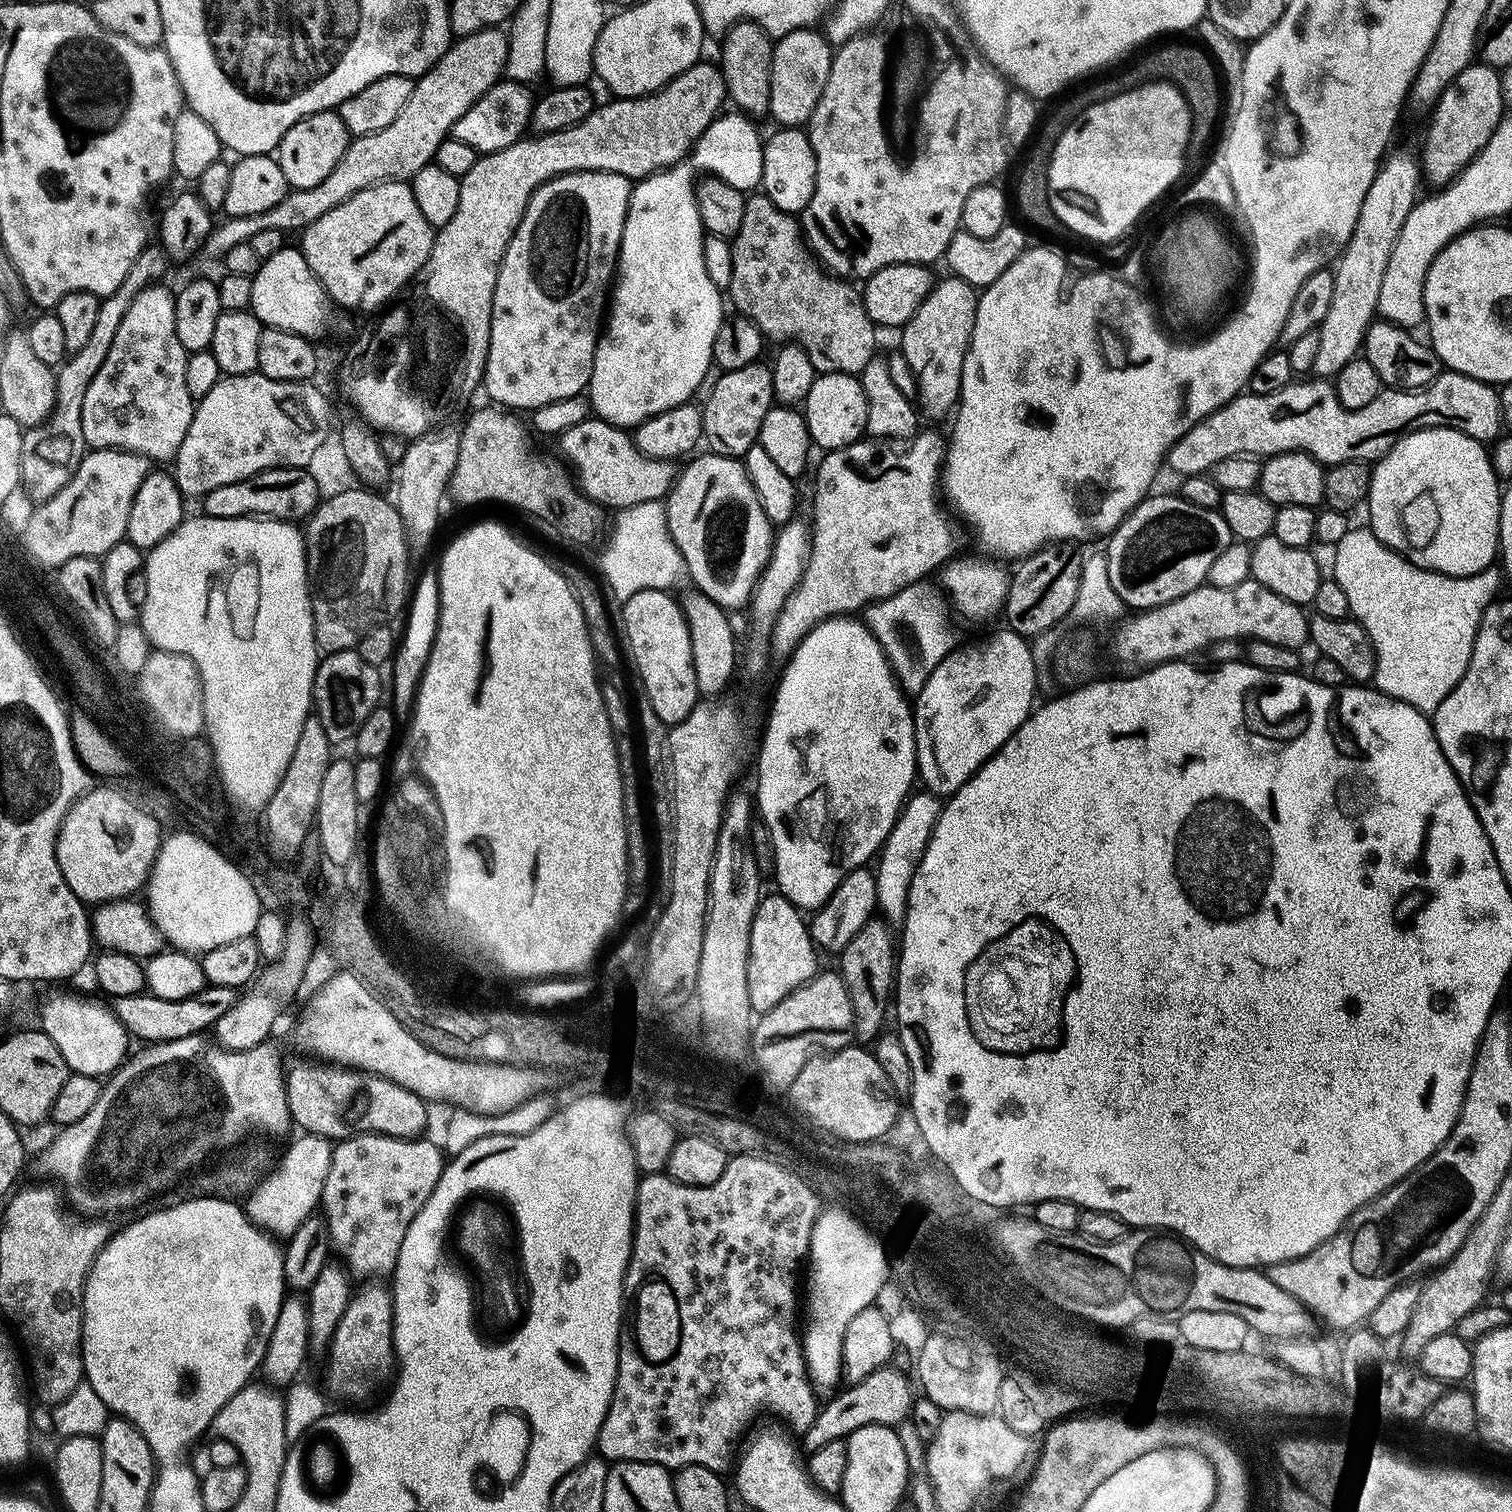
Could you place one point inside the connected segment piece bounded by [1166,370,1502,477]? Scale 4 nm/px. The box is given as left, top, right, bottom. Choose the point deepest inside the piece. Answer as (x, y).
(1305, 416)

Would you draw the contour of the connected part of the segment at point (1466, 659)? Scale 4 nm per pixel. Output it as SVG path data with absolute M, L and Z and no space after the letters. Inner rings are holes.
M1349 527L1348 532L1342 538L1342 542L1338 542L1334 546L1336 552L1332 556L1332 572L1331 579L1336 580L1338 586L1342 588L1346 594L1346 602L1348 603L1348 611L1351 619L1357 620L1366 630L1366 634L1370 634L1370 642L1376 651L1376 674L1374 684L1381 692L1385 692L1388 696L1393 696L1395 700L1406 702L1410 706L1414 706L1419 712L1431 714L1438 710L1438 706L1442 702L1442 698L1446 698L1446 694L1450 694L1450 690L1454 690L1458 686L1458 682L1462 678L1462 674L1466 670L1466 666L1470 662L1470 654L1474 646L1474 638L1476 631L1480 625L1482 614L1486 610L1486 606L1497 599L1500 588L1500 580L1502 581L1502 572L1499 567L1493 566L1482 570L1473 576L1447 576L1441 572L1431 572L1425 568L1419 568L1417 564L1411 564L1408 559L1401 556L1399 552L1395 552L1392 548L1387 548L1377 536L1372 533L1371 527L1364 528Z

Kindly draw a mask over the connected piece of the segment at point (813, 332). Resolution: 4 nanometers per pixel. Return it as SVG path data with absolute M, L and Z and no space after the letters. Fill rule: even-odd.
M752 194L744 201L742 226L738 226L730 240L732 246L732 273L730 286L726 290L727 299L737 313L750 322L769 341L795 342L803 346L817 373L841 372L856 376L877 355L876 332L866 306L861 289L855 283L829 274L814 259L809 247L804 243L804 233L799 219L791 212L778 210L774 202L763 194Z

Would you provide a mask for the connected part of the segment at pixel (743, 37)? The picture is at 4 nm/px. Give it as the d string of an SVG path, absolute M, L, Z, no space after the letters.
M737 20L724 33L720 44L720 60L718 67L724 76L724 91L727 99L732 100L737 109L749 118L769 115L770 102L770 74L772 73L772 45L773 37L769 36L762 26L752 20Z

